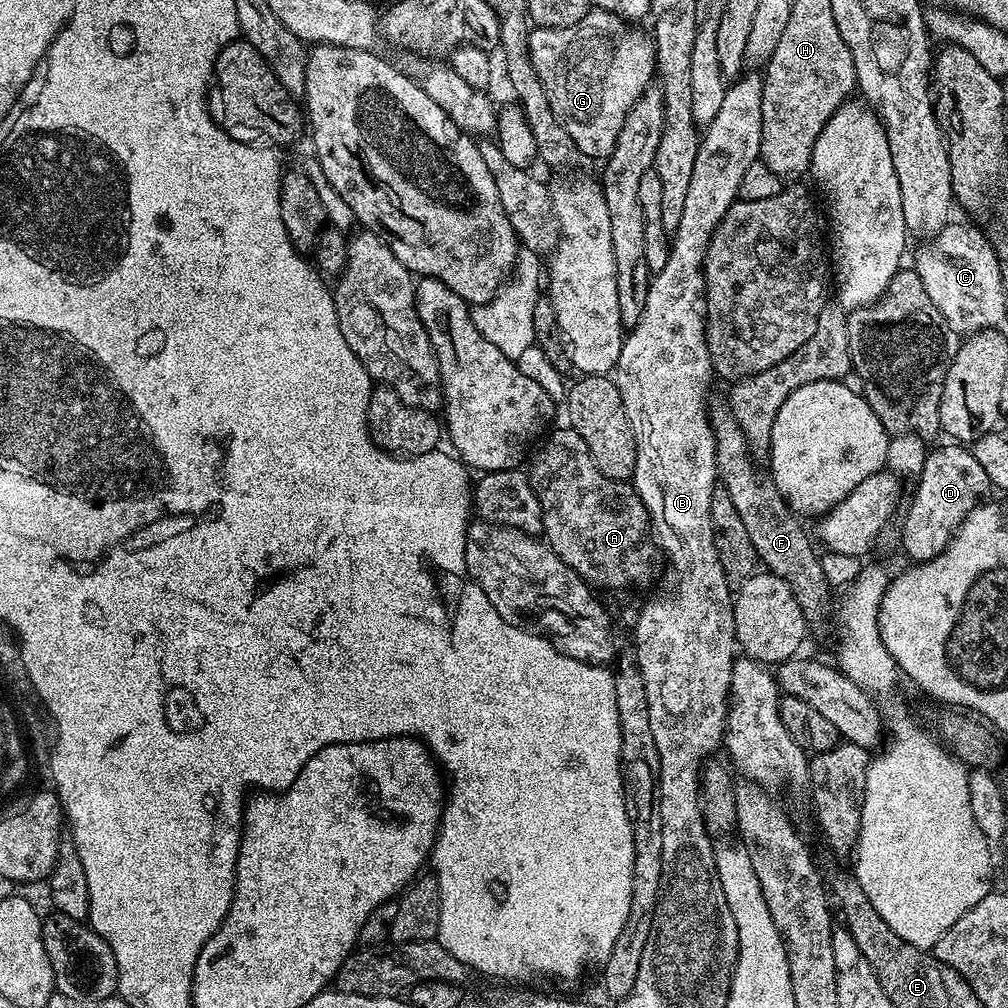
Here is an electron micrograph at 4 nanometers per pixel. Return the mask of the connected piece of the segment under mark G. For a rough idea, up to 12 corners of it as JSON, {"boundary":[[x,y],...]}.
{"boundary":[[593,10],[528,59],[581,157],[603,161],[657,71],[649,33]]}

